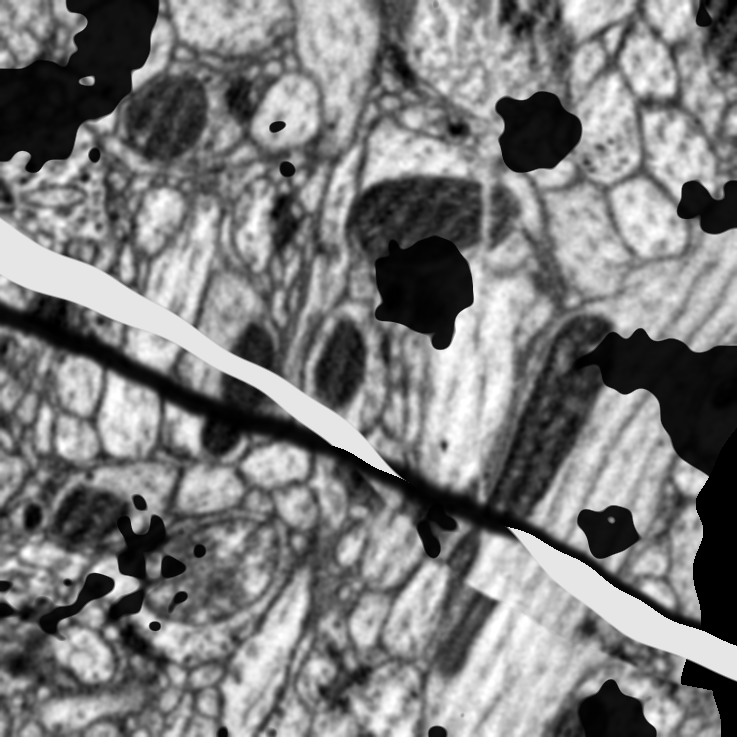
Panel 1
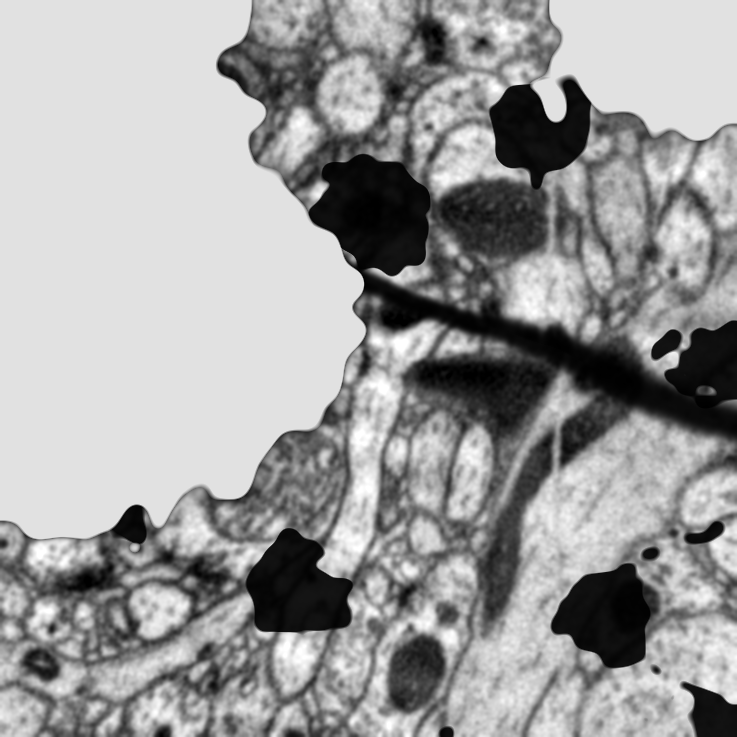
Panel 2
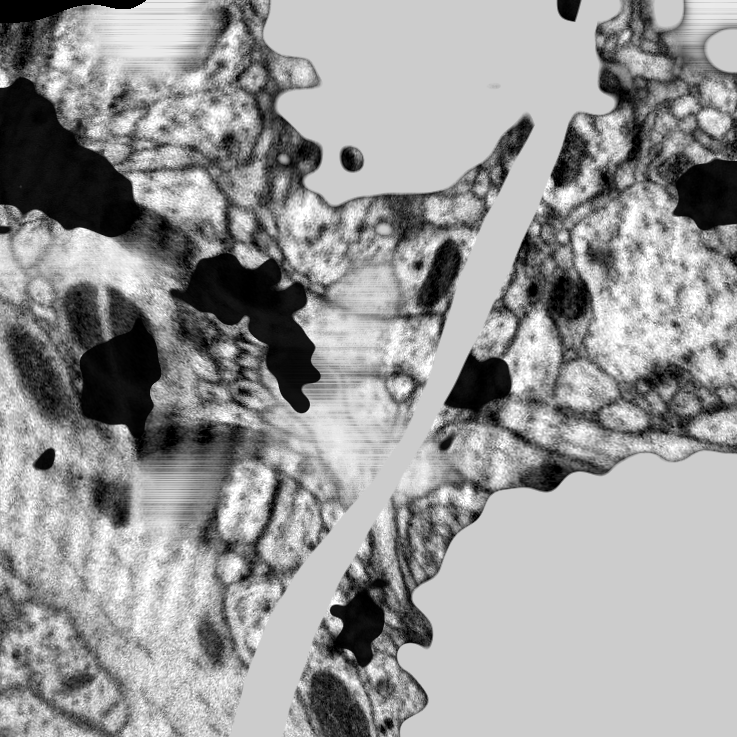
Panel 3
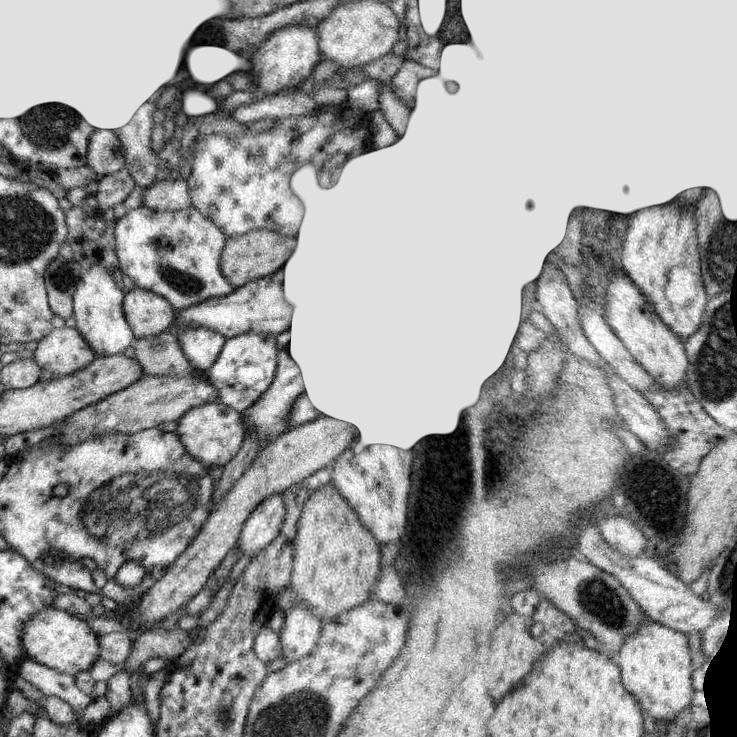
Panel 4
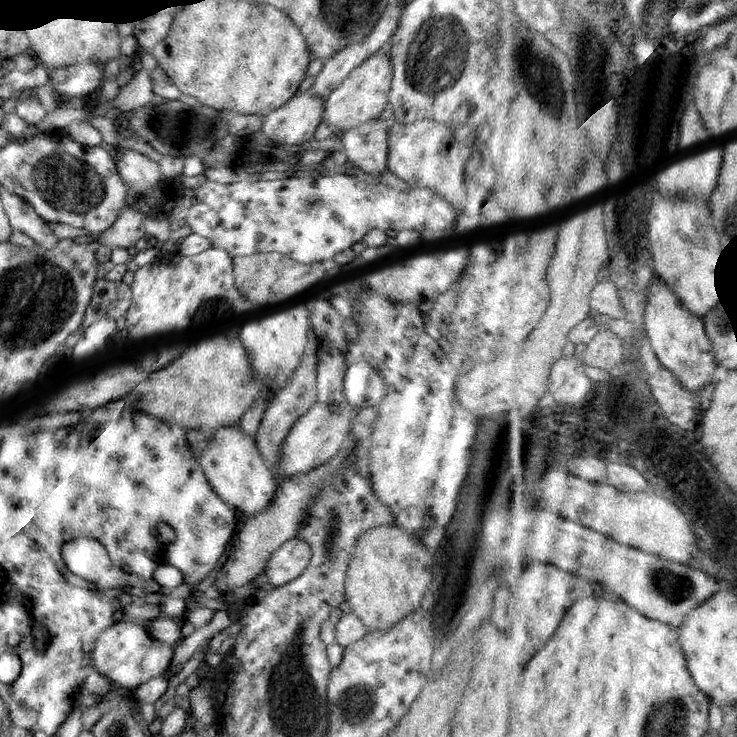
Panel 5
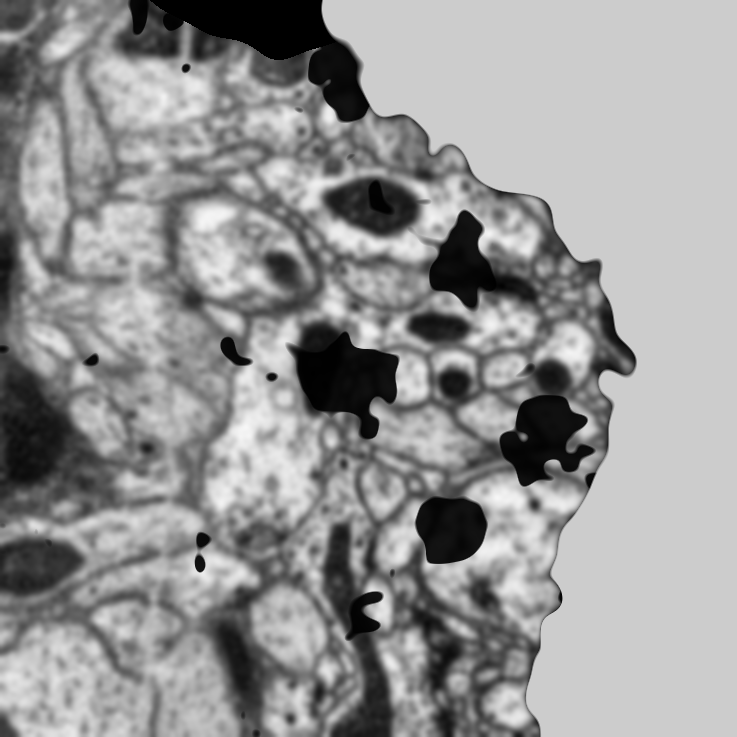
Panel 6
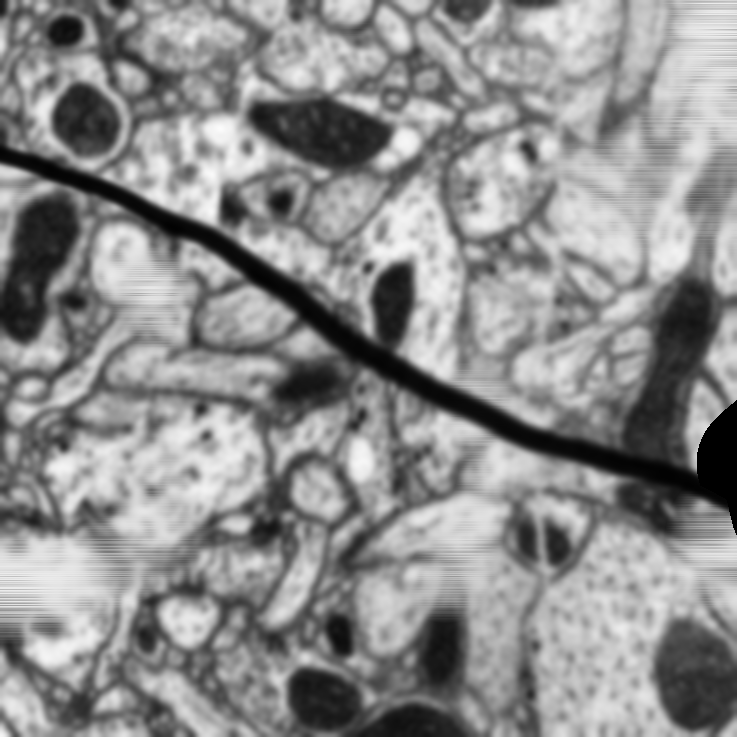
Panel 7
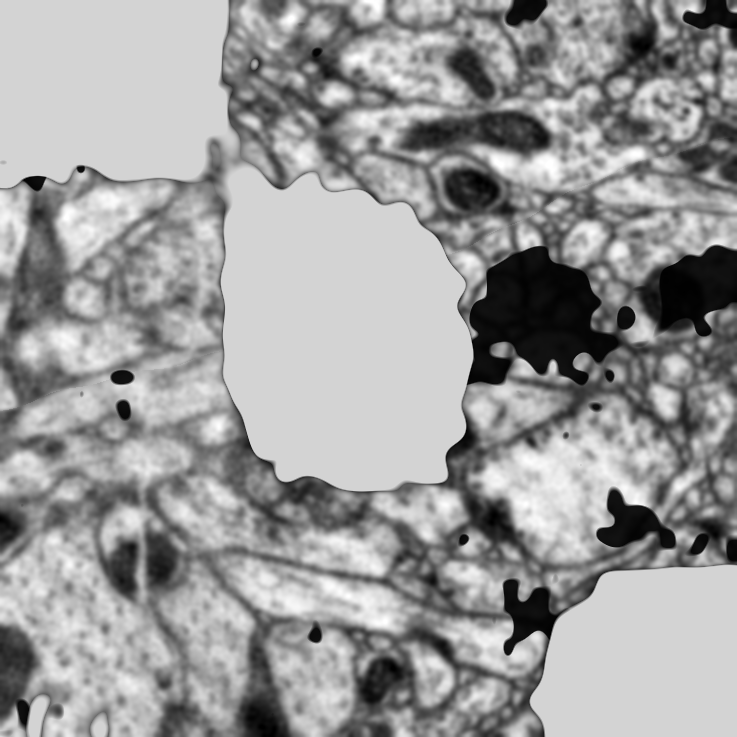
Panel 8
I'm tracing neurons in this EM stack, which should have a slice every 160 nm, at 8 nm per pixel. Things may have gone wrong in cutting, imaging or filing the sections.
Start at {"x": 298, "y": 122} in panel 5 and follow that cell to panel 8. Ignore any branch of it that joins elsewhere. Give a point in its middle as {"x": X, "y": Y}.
{"x": 422, "y": 5}

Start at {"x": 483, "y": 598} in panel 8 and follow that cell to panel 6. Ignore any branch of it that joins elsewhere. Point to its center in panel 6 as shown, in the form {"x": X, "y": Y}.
{"x": 391, "y": 732}

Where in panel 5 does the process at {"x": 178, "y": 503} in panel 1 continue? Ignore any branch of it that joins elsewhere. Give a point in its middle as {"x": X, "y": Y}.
{"x": 232, "y": 466}

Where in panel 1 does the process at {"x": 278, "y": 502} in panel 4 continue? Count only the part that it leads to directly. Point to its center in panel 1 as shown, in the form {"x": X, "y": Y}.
{"x": 350, "y": 546}

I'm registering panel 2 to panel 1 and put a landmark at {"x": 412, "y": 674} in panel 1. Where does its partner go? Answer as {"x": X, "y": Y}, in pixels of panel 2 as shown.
{"x": 467, "y": 565}

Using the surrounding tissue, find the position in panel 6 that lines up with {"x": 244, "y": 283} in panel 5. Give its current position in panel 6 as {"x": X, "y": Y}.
{"x": 419, "y": 307}

